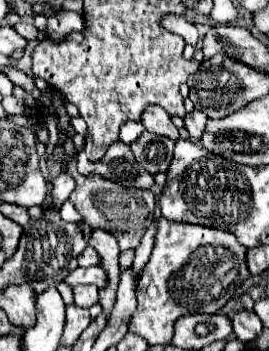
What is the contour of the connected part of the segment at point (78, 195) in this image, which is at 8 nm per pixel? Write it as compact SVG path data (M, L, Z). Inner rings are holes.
M57 124L57 130L59 130L59 140L57 140L57 146L53 150L53 158L57 162L61 162L63 170L67 170L77 186L71 194L71 202L75 204L77 212L83 216L85 224L91 226L91 228L103 228L111 234L117 234L117 240L119 240L119 248L125 252L125 250L135 250L139 244L141 244L141 238L145 234L145 230L153 224L155 220L155 196L153 192L147 188L147 190L139 190L139 188L131 188L131 190L125 190L123 186L111 182L111 180L105 180L101 176L83 176L77 172L77 154L65 154L63 150L63 144L65 140L71 140L75 130L73 126L67 128L67 132L63 132ZM121 236L121 238L119 238Z

